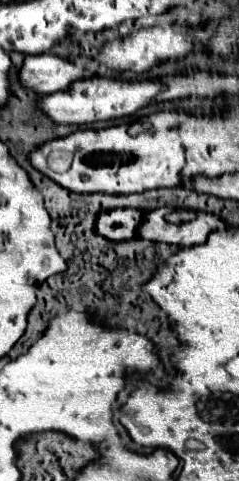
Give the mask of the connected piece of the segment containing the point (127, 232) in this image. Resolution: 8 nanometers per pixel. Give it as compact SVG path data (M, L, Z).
M113 209L99 215L97 231L111 241L127 241L137 237L139 223L141 223L139 209Z

